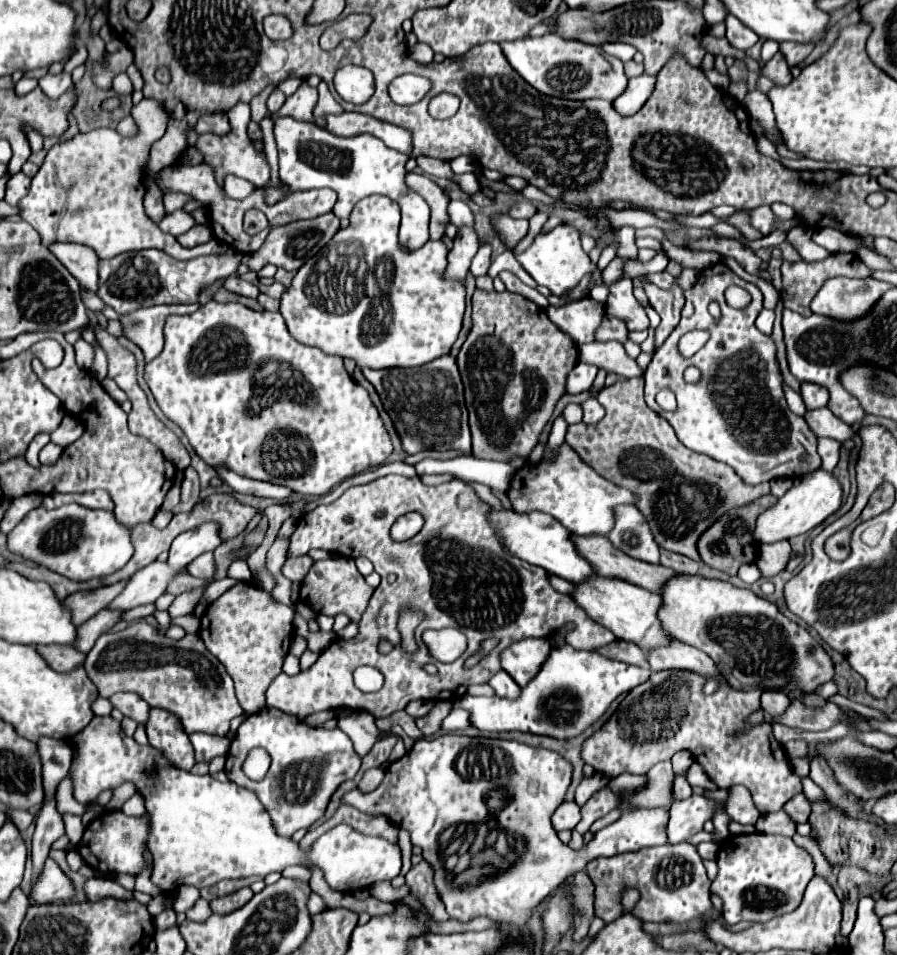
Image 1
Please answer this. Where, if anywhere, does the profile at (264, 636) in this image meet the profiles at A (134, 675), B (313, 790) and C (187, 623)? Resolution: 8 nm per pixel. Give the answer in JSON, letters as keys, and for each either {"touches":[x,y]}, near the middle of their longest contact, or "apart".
{"A":{"touches":[226,671]},"B":{"touches":[256,711]},"C":{"touches":[200,626]}}

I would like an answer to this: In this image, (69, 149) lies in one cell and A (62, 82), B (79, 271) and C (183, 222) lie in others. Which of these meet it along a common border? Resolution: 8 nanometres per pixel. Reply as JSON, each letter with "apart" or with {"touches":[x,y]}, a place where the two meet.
{"A":"apart","B":{"touches":[78,243]},"C":{"touches":[165,231]}}

